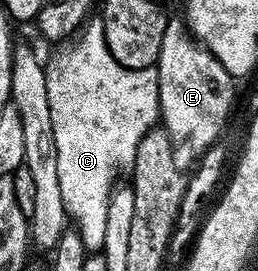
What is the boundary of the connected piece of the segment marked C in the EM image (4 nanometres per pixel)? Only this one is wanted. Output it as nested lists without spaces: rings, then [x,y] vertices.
[[[91,18],[74,38],[60,43],[46,61],[45,86],[49,94],[49,114],[57,146],[57,179],[61,181],[61,199],[65,201],[70,223],[81,234],[88,253],[100,251],[105,242],[105,222],[109,219],[109,198],[116,187],[119,171],[135,163],[137,148],[150,128],[160,123],[158,67],[126,68],[113,58],[105,42],[103,21]]]

